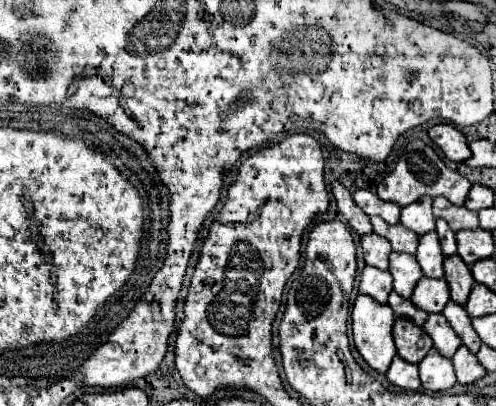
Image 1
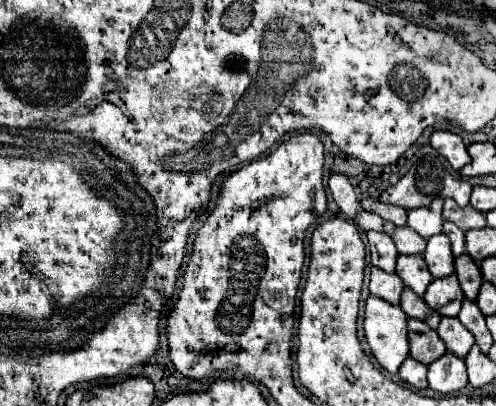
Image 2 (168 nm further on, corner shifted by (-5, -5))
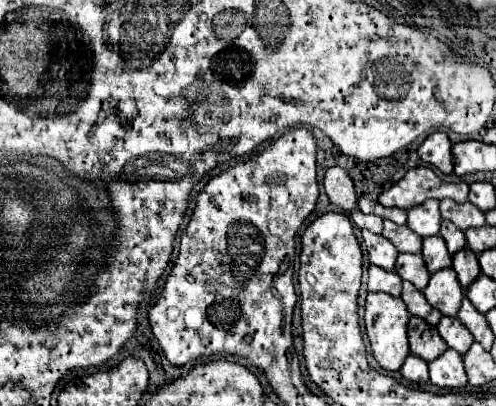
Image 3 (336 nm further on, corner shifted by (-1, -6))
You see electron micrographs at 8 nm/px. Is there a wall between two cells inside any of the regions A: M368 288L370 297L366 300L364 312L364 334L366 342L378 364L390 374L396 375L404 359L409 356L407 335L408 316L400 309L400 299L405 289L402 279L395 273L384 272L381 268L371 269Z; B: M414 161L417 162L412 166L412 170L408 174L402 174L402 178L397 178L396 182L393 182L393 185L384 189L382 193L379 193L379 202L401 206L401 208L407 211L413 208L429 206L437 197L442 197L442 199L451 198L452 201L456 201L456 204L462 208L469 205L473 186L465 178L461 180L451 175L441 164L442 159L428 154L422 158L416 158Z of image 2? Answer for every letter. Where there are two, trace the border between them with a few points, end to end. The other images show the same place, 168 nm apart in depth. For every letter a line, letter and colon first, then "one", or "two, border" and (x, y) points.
A: two, border (370, 295), (382, 297), (386, 301), (398, 305)
B: one

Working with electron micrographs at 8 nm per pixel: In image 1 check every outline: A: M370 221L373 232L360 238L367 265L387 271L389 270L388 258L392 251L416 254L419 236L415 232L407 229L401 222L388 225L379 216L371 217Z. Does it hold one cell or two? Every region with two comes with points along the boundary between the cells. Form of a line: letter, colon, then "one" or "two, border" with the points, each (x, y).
A: two, border (373, 232), (380, 234), (388, 242), (392, 250)

